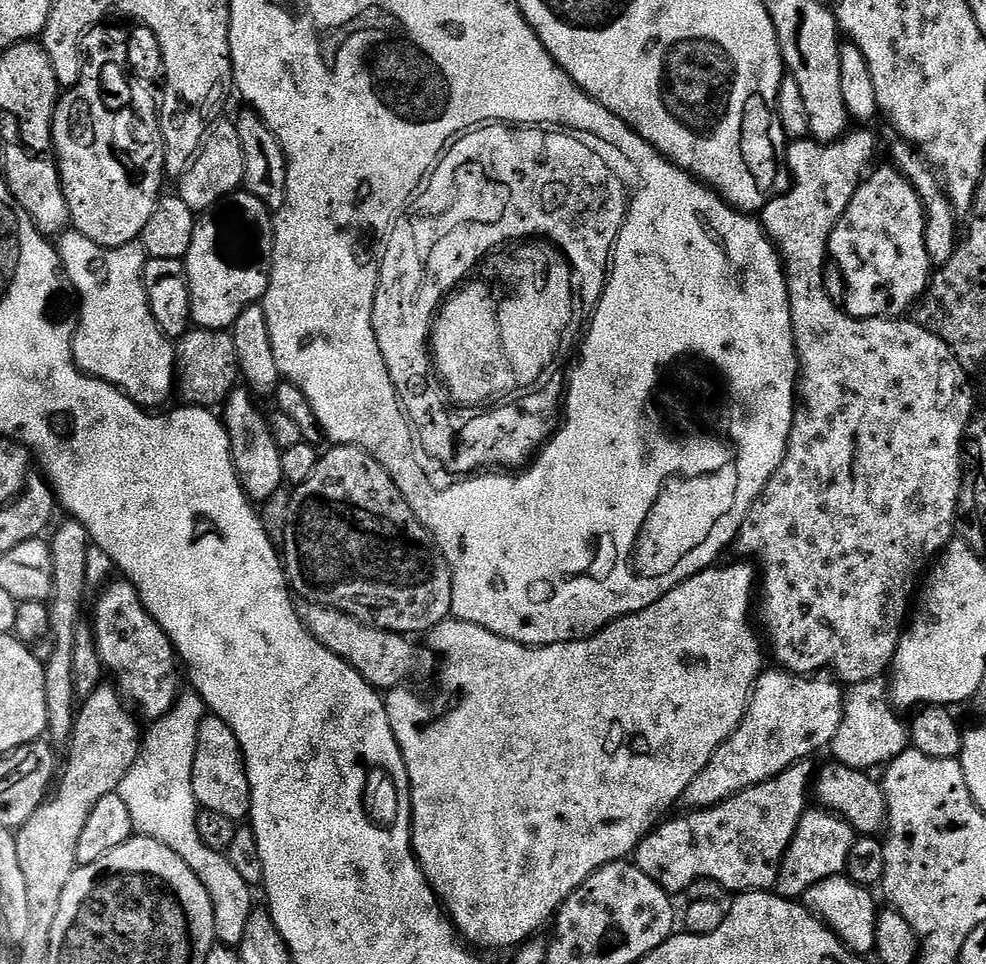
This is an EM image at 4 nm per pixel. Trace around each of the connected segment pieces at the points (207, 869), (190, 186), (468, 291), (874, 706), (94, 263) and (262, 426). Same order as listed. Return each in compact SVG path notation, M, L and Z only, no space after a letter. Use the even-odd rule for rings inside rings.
M194 690L181 691L176 698L176 704L167 712L162 719L155 721L152 728L143 733L140 746L140 756L130 766L126 778L122 778L118 793L127 809L130 812L130 822L133 829L141 836L149 836L162 846L170 846L194 874L198 874L198 882L206 886L206 894L210 894L210 902L214 906L214 926L216 927L216 939L224 946L239 946L242 942L242 934L246 934L246 922L250 920L250 914L254 910L252 904L253 889L242 879L242 874L230 866L227 855L222 852L210 850L198 838L198 826L196 825L196 814L198 805L194 798L194 786L192 785L192 775L194 774L194 754L196 753L196 743L198 742L198 726L203 722L206 715L206 705L204 700Z
M231 119L223 120L212 125L195 160L178 178L178 195L197 214L214 207L224 197L233 195L244 183L242 138L238 138L238 130Z
M474 281L461 285L443 301L430 335L434 370L446 386L445 393L449 397L460 393L464 402L480 402L508 386L508 368L500 356L494 330L496 302L484 283Z
M883 679L867 680L855 685L847 695L842 722L831 739L828 750L837 763L852 769L871 771L874 766L884 766L898 757L910 744L906 724L898 718L887 683Z
M65 230L58 237L58 251L67 283L72 283L80 295L80 321L75 321L72 333L72 359L76 367L88 376L96 376L99 380L105 380L119 388L141 408L159 409L159 404L174 392L174 344L162 334L158 322L154 322L154 314L146 298L146 253L143 247L134 243L117 248L99 248L82 233Z
M237 386L233 388L222 405L222 419L230 438L232 461L244 492L249 501L265 502L275 491L283 489L285 482L282 478L282 458L280 457L282 450L274 442L268 429L265 413L263 411L260 413L256 403L258 403L257 397L249 392L247 387Z

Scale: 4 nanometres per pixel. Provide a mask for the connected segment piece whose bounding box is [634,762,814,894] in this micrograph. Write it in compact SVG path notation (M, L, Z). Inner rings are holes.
M791 764L773 780L739 792L712 808L685 811L685 816L677 820L665 819L664 825L653 827L641 840L634 863L669 894L683 893L690 882L707 876L732 894L775 889L798 822L810 808L810 785L814 780L814 768L810 765Z

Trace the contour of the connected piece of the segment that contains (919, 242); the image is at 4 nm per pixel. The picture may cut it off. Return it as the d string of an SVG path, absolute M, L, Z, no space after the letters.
M891 166L874 172L861 180L850 206L834 226L828 254L842 270L842 307L848 315L900 318L924 295L934 271L933 257L928 254L930 237L924 233L930 224L913 181Z

